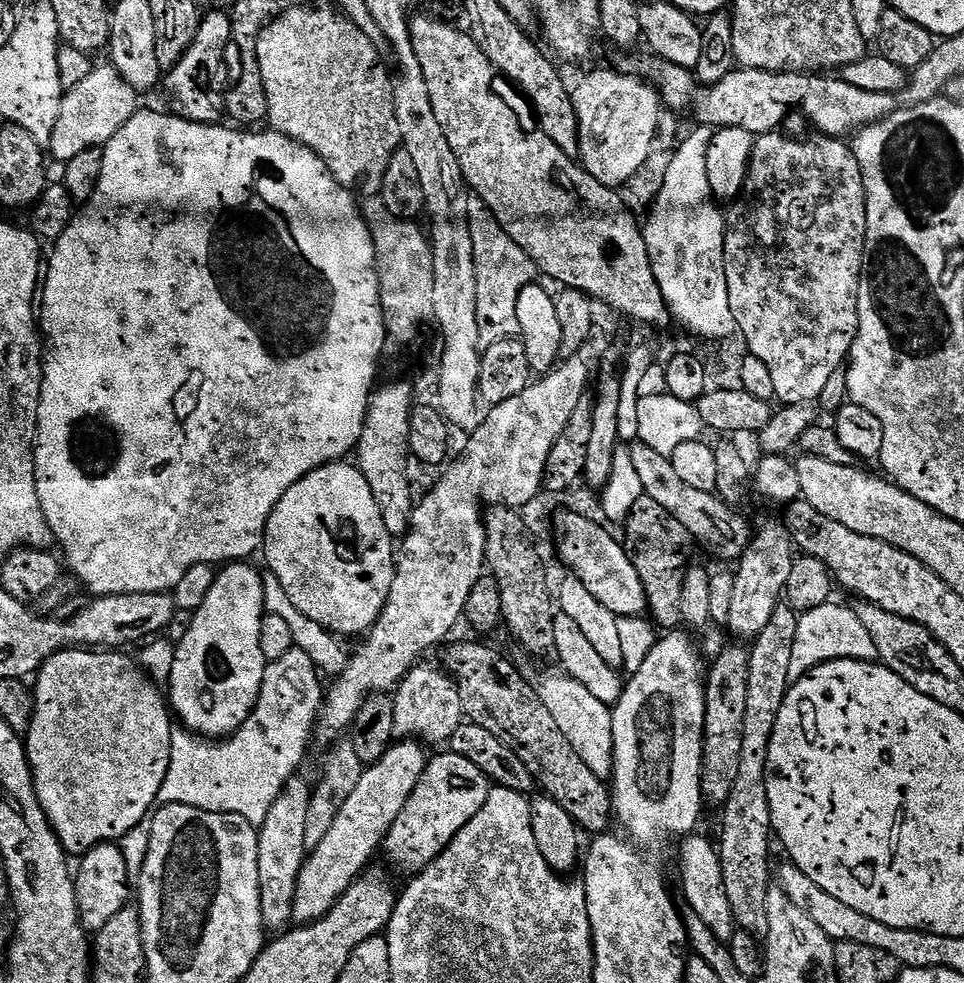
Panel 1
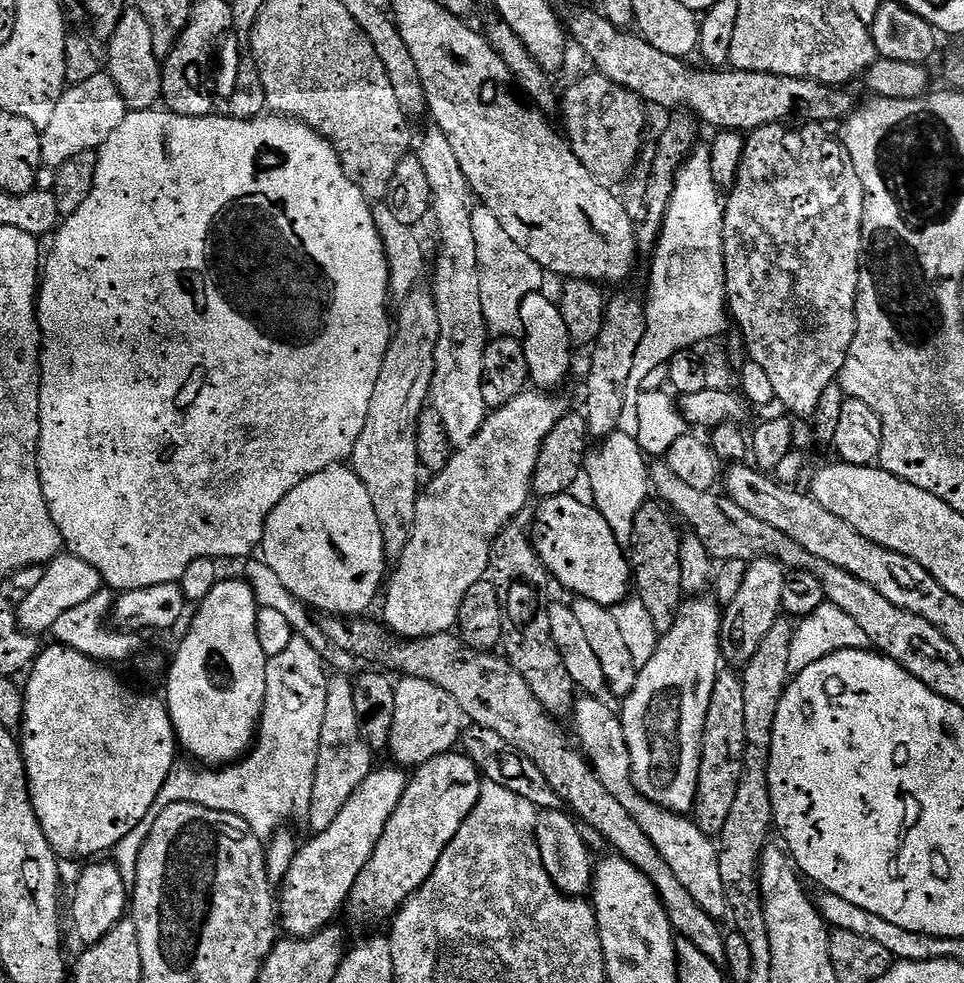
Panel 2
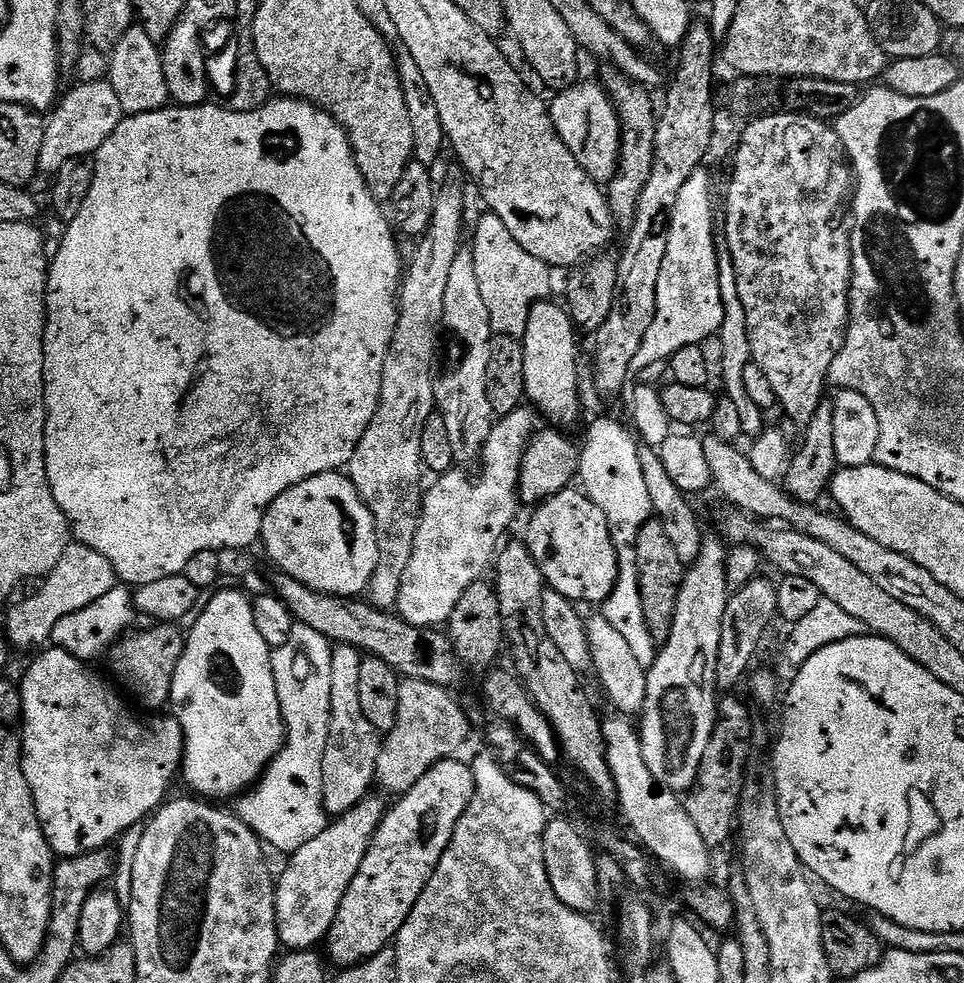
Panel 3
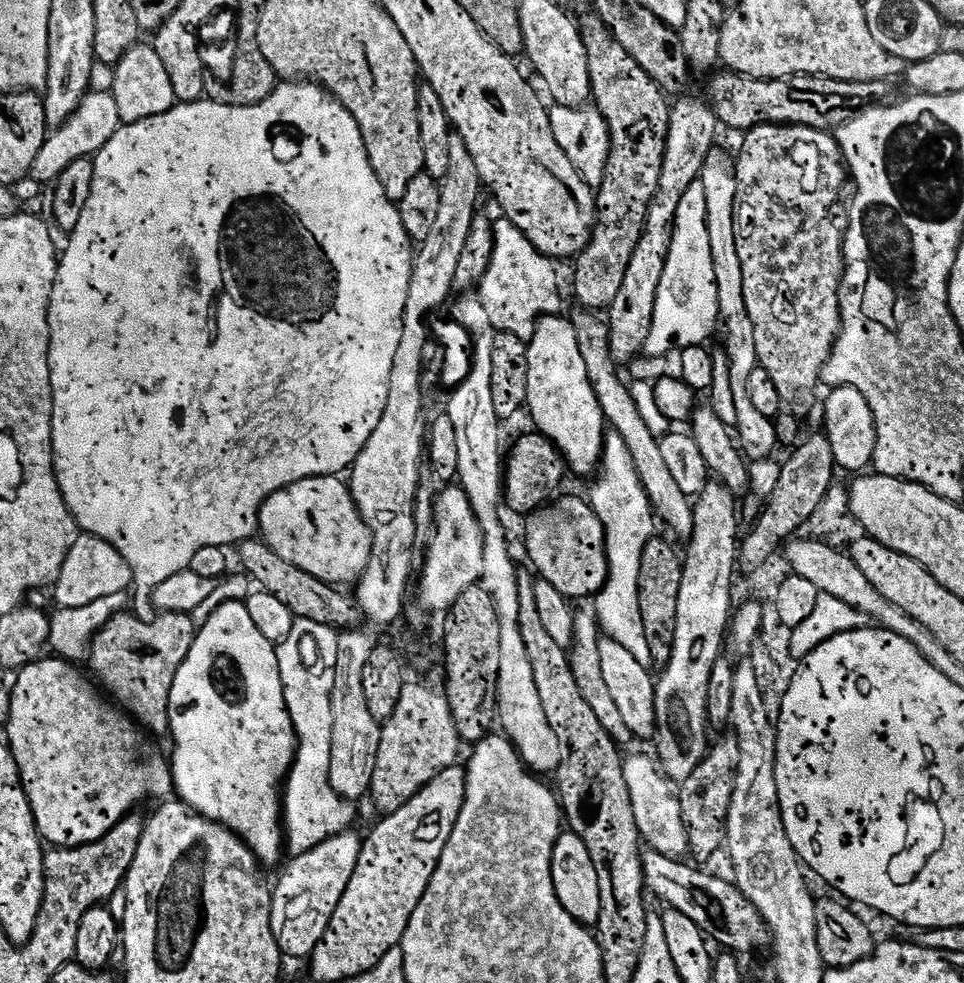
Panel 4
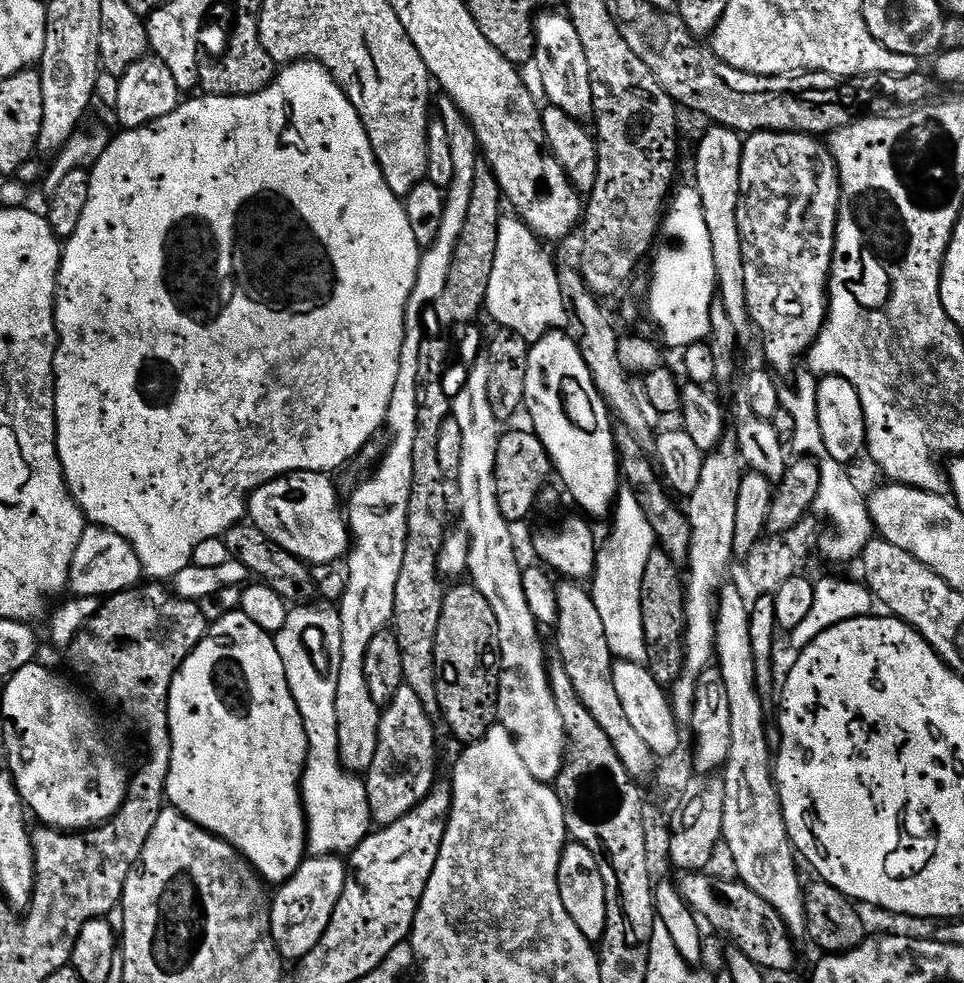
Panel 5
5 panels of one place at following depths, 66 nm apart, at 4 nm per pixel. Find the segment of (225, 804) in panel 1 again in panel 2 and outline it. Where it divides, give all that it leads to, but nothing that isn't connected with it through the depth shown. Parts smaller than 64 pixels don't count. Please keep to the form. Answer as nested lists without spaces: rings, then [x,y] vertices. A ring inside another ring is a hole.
[[[293,635],[290,646],[286,646],[282,654],[268,657],[266,702],[260,715],[258,743],[250,754],[231,766],[173,768],[158,792],[156,808],[171,804],[197,804],[234,814],[254,830],[259,840],[265,842],[287,825],[284,823],[288,816],[307,817],[310,800],[314,798],[329,679],[318,650],[314,650],[310,642]]]

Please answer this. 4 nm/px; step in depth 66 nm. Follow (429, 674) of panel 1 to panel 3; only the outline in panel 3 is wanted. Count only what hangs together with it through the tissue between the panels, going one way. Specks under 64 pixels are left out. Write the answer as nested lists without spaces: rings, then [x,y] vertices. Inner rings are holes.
[[[408,678],[400,685],[397,724],[383,737],[376,767],[376,784],[399,798],[409,792],[440,760],[455,757],[468,736],[468,720],[453,693],[425,680]]]

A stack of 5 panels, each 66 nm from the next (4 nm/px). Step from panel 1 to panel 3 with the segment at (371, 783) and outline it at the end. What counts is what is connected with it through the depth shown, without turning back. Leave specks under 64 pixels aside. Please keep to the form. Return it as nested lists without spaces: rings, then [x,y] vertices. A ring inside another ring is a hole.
[[[369,796],[351,808],[346,815],[335,819],[318,838],[314,838],[313,842],[308,842],[291,855],[291,861],[276,882],[276,929],[279,930],[281,945],[287,951],[311,951],[318,946],[316,944],[319,941],[321,943],[327,937],[329,928],[337,917],[342,898],[345,897],[353,876],[358,872],[358,867],[362,866],[362,859],[377,826],[384,819],[385,811],[385,804],[383,805],[375,796]]]

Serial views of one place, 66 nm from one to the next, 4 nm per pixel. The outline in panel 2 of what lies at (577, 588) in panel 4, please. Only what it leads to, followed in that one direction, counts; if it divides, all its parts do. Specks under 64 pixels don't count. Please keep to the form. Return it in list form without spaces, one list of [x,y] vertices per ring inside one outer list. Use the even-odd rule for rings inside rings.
[[[572,495],[545,496],[539,501],[534,531],[536,553],[549,577],[573,592],[573,597],[598,602],[611,610],[629,599],[634,584],[629,557],[597,508]]]

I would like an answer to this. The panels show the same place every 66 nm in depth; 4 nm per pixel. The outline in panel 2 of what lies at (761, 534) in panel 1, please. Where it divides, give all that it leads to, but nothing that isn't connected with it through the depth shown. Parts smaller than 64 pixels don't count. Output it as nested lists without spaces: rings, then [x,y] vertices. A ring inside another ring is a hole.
[[[757,558],[748,565],[746,578],[739,587],[734,600],[722,608],[720,618],[720,654],[737,666],[743,666],[754,658],[758,646],[762,646],[762,638],[782,616],[782,586],[786,570],[776,560]]]

